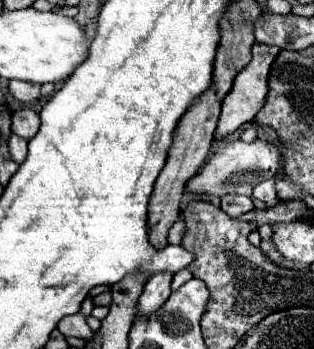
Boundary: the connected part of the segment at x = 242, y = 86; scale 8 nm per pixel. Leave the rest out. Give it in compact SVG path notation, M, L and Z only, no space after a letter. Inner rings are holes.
M254 44L250 64L236 76L232 90L230 90L228 96L224 98L222 114L220 114L220 120L218 120L218 128L216 128L216 136L214 136L214 138L228 136L228 134L232 134L234 130L238 130L242 124L254 120L256 112L264 106L264 100L266 100L266 96L268 96L268 74L270 74L270 68L272 68L272 64L274 64L274 60L276 60L276 56L278 56L278 52L280 52L280 48L276 48L276 46Z

